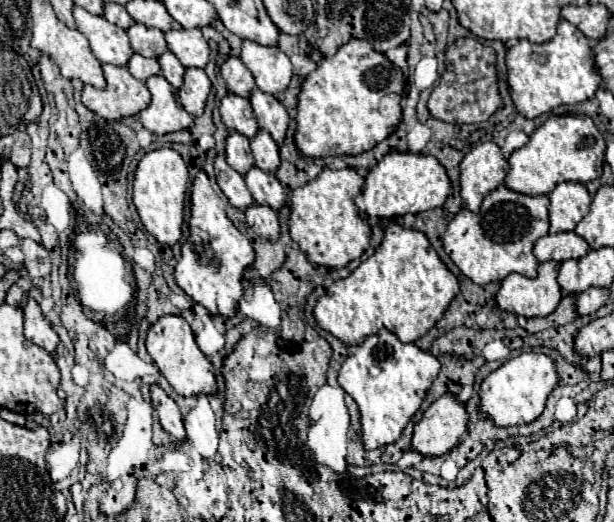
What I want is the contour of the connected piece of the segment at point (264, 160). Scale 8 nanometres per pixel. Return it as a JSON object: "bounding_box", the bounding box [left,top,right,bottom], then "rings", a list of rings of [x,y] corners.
{"bounding_box":[250,129,280,171],"rings":[[[258,129],[256,137],[250,139],[250,147],[252,147],[256,167],[260,167],[264,171],[276,171],[278,169],[278,163],[280,163],[278,145],[266,129]]]}

